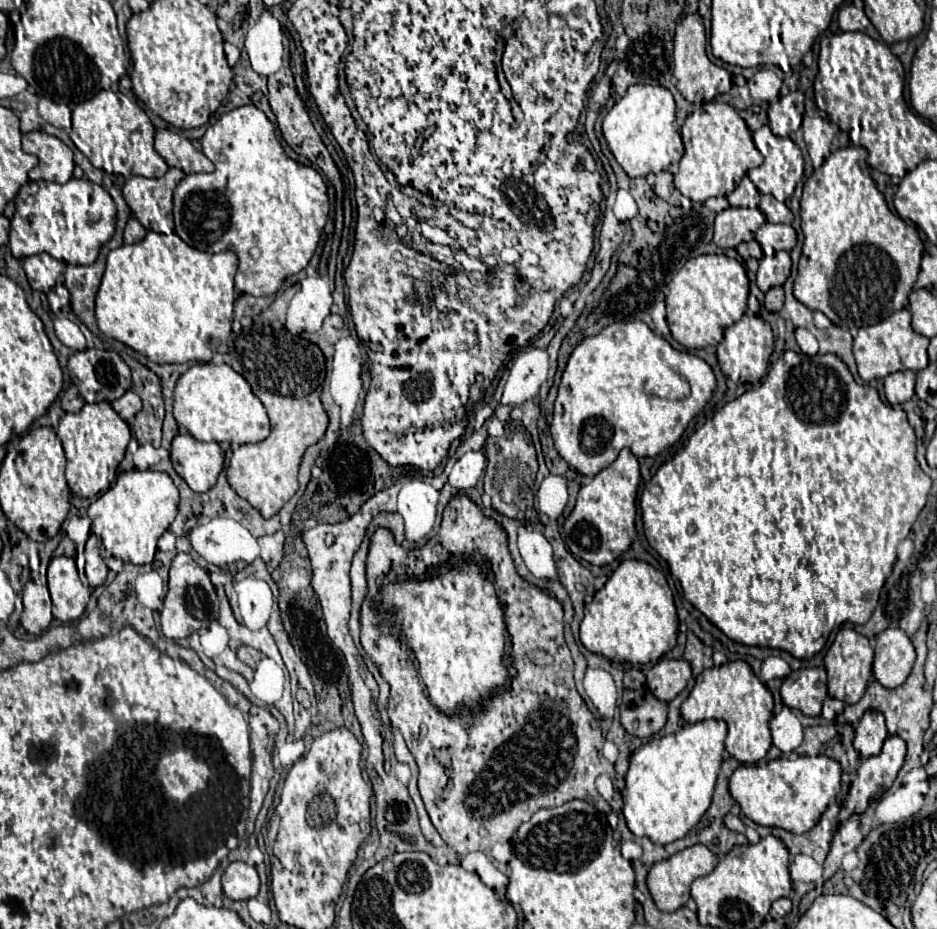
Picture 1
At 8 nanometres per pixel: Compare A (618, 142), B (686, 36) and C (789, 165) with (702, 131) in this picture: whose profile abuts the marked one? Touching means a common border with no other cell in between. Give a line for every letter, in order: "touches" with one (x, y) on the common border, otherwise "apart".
A: touches (684, 149)
B: touches (708, 101)
C: touches (759, 151)

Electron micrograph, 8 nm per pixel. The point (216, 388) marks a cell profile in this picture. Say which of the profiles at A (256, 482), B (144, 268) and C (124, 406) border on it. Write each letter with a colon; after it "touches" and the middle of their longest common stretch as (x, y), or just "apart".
A: touches (258, 400)
B: touches (199, 362)
C: apart

